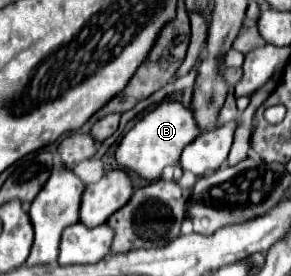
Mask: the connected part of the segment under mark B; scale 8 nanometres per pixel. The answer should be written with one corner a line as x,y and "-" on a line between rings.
166,101
142,117
120,141
116,149
116,163
120,169
138,175
146,181
156,181
164,167
176,165
182,149
200,135
192,111
176,101

